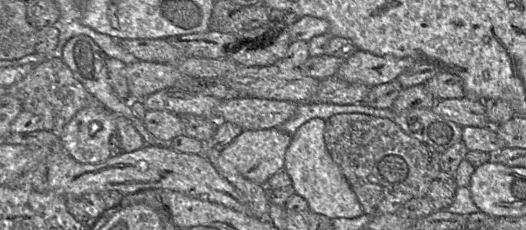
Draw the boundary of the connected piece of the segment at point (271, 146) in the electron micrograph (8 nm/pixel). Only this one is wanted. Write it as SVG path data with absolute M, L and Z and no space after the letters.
M280 128L244 130L222 151L222 158L250 181L265 186L267 180L284 169L286 151L292 136Z

